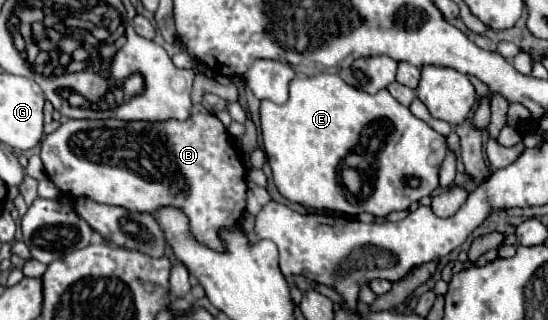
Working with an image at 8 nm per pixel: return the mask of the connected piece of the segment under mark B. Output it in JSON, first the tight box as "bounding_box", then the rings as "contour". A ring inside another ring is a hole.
{"bounding_box":[41,114,247,250],"contour":[[[191,114],[189,120],[179,122],[179,120],[167,120],[163,124],[147,124],[147,122],[119,122],[119,120],[67,120],[65,124],[61,124],[53,134],[45,136],[41,140],[41,160],[45,166],[47,176],[53,180],[53,184],[63,190],[63,194],[67,194],[69,198],[79,198],[79,196],[87,196],[95,202],[101,204],[119,204],[123,208],[135,208],[135,212],[151,212],[155,214],[155,208],[159,208],[159,204],[179,204],[179,208],[183,208],[183,212],[187,212],[189,222],[191,222],[191,232],[193,236],[207,244],[209,248],[215,250],[223,250],[225,244],[219,240],[219,228],[227,228],[239,222],[241,214],[245,212],[245,202],[247,202],[247,184],[245,184],[245,168],[241,162],[241,154],[237,148],[233,148],[231,138],[225,130],[225,126],[211,114]]]}

